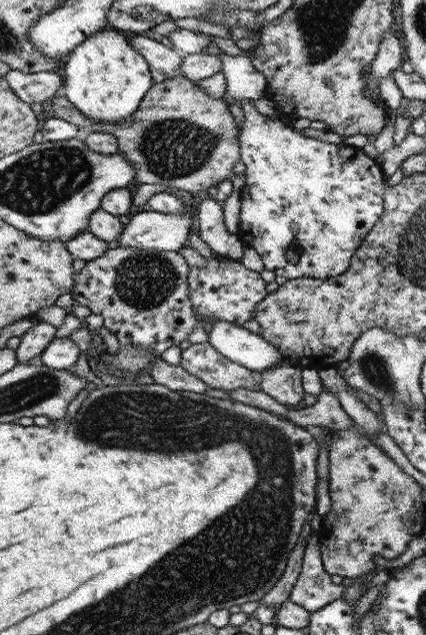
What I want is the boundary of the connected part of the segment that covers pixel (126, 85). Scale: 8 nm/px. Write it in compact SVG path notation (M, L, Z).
M109 25L86 38L65 62L62 96L93 121L110 124L125 120L140 108L144 96L154 85L151 68L144 56L130 46L130 37L126 41L124 31L116 31Z

